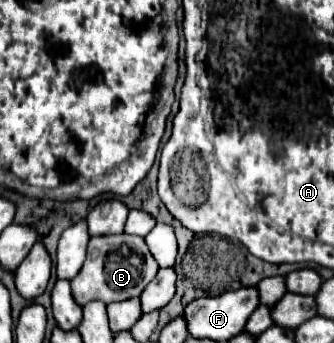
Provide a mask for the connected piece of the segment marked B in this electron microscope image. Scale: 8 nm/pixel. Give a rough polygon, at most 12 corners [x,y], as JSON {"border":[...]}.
{"border":[[95,236],[73,300],[137,298],[159,266],[143,238]]}

